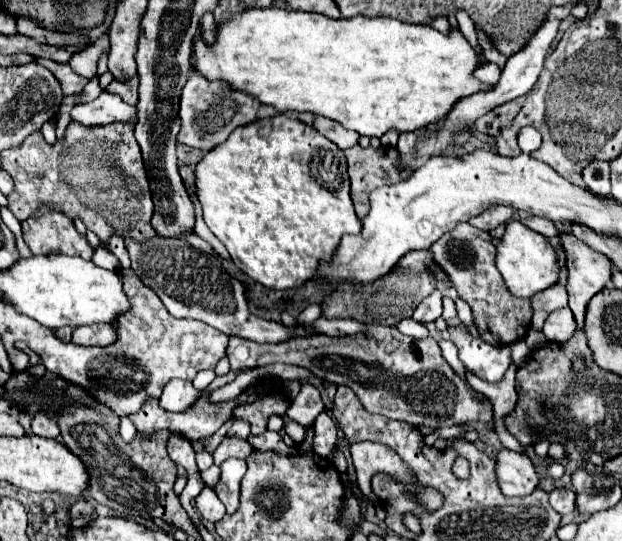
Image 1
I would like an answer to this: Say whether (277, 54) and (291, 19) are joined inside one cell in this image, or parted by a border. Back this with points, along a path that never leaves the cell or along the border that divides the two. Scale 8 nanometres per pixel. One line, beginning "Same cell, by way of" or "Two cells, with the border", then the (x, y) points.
Same cell, by way of (273, 34)

